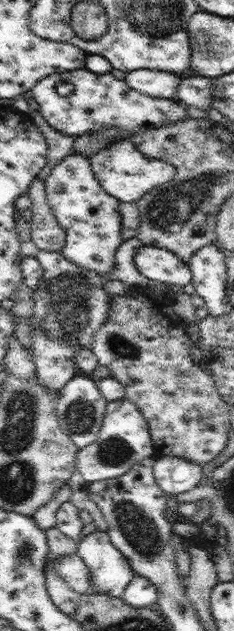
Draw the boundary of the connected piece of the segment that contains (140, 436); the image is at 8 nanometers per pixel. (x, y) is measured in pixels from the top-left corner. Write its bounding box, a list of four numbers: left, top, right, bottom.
[77,398,155,483]

